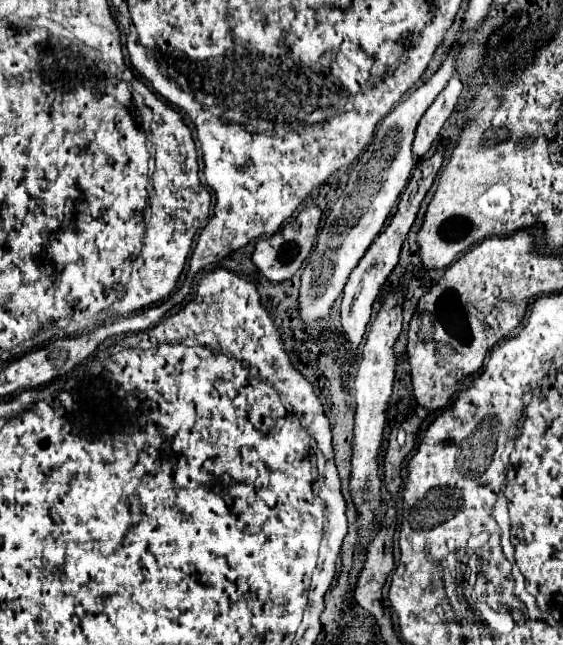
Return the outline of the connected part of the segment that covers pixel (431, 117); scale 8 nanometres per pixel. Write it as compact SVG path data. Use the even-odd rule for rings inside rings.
M454 75L448 81L448 85L442 89L442 93L436 97L436 101L428 107L428 111L418 123L416 139L412 144L412 152L416 157L422 157L432 147L432 143L438 139L440 129L444 127L446 119L450 117L450 113L454 111L458 103L460 91L462 91L462 81L458 79L458 75Z

